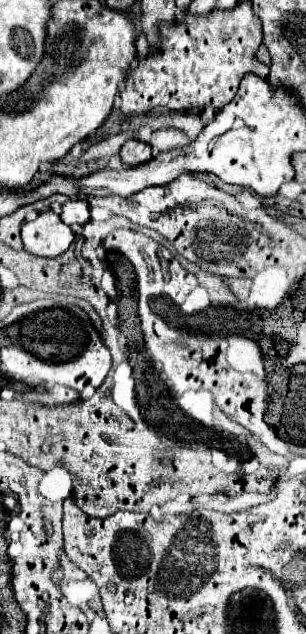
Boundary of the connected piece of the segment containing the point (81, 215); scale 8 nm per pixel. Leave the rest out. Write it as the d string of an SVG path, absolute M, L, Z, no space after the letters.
M71 199L63 205L63 213L61 219L69 225L69 227L77 227L77 225L85 225L89 221L89 203L81 201L81 199Z

